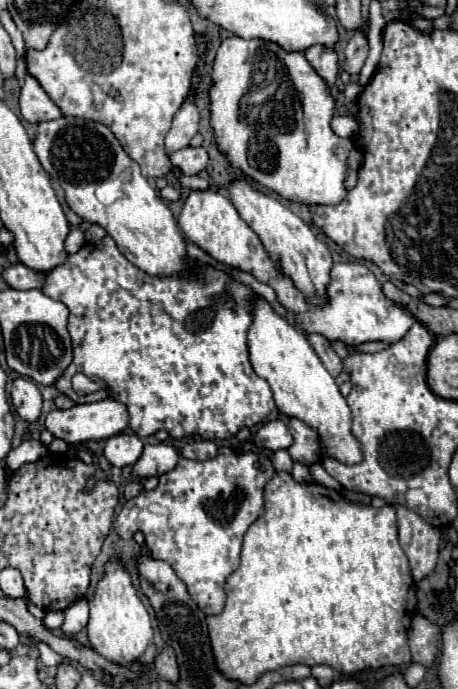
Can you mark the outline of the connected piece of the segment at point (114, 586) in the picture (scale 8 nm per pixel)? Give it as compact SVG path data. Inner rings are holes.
M111 556L105 562L105 570L101 580L95 586L95 594L89 602L91 616L87 624L87 636L97 654L107 658L109 662L117 664L131 664L135 662L145 648L153 642L153 628L151 618L145 604L139 598L137 588L133 586L131 574L119 556Z

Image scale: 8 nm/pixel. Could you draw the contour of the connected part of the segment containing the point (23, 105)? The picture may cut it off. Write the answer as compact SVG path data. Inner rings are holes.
M29 74L25 76L25 82L21 88L19 108L21 108L21 116L31 124L39 124L39 122L47 122L63 116L59 106L55 106L55 102L47 96L41 84Z

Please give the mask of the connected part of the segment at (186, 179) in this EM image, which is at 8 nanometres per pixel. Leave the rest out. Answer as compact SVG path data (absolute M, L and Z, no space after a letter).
M179 174L179 180L183 186L191 188L191 190L207 190L209 188L209 182L199 176L181 176Z

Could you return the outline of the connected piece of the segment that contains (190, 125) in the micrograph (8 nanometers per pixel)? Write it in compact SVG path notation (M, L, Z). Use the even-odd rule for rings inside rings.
M183 102L179 112L173 118L173 126L165 138L165 150L167 154L181 150L185 144L191 142L191 138L199 130L199 110L191 102Z

